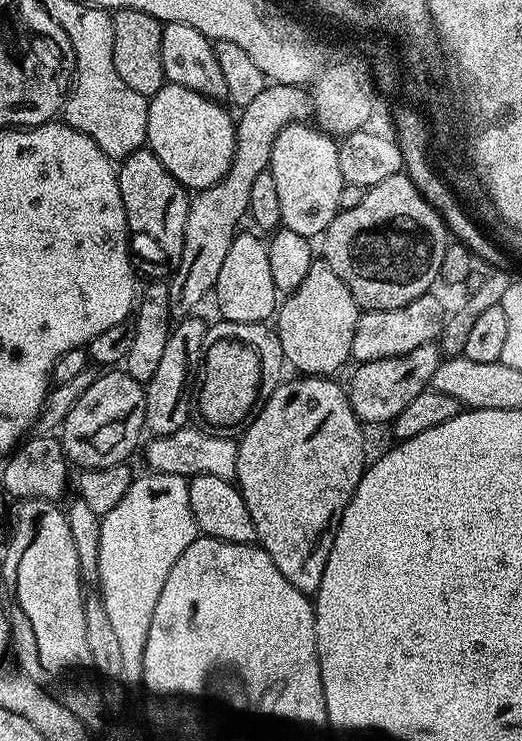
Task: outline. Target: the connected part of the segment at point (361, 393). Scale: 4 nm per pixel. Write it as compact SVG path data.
M433 342L418 346L414 351L401 356L387 356L377 360L366 360L355 365L352 381L346 384L348 401L354 414L365 425L387 425L406 405L418 398L418 394L429 391L434 372L442 361L442 351L439 343Z

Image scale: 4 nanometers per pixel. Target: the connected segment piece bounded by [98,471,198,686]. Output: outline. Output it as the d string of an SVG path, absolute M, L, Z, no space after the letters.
M149 471L147 475L137 475L130 490L126 490L122 502L118 502L118 506L114 506L114 510L107 512L101 519L101 546L98 547L98 593L104 600L107 617L118 637L122 657L121 680L128 686L139 685L144 679L146 638L150 635L154 606L158 606L162 586L166 586L166 578L170 578L174 562L182 558L186 546L190 546L190 542L194 542L198 535L194 510L190 510L189 477L154 471Z

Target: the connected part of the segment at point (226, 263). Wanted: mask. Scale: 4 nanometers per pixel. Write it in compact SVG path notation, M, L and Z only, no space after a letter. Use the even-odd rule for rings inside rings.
M241 231L232 240L230 251L222 261L222 271L214 289L216 308L223 319L243 324L262 324L273 319L278 308L278 291L270 274L268 245L264 240Z

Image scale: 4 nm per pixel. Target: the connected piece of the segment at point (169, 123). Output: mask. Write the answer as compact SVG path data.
M165 82L148 101L147 147L170 170L183 188L207 190L232 168L236 154L237 121L218 100L198 94L181 84Z

